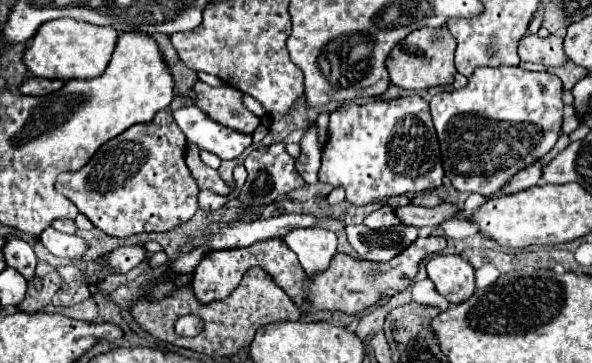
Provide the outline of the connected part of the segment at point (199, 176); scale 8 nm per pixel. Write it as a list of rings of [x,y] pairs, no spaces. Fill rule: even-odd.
[[[188,147],[186,151],[186,163],[188,163],[188,169],[190,173],[194,175],[196,183],[200,189],[210,189],[218,195],[230,195],[232,189],[222,181],[222,177],[218,175],[216,169],[210,169],[208,165],[204,165],[198,157],[198,147]]]

